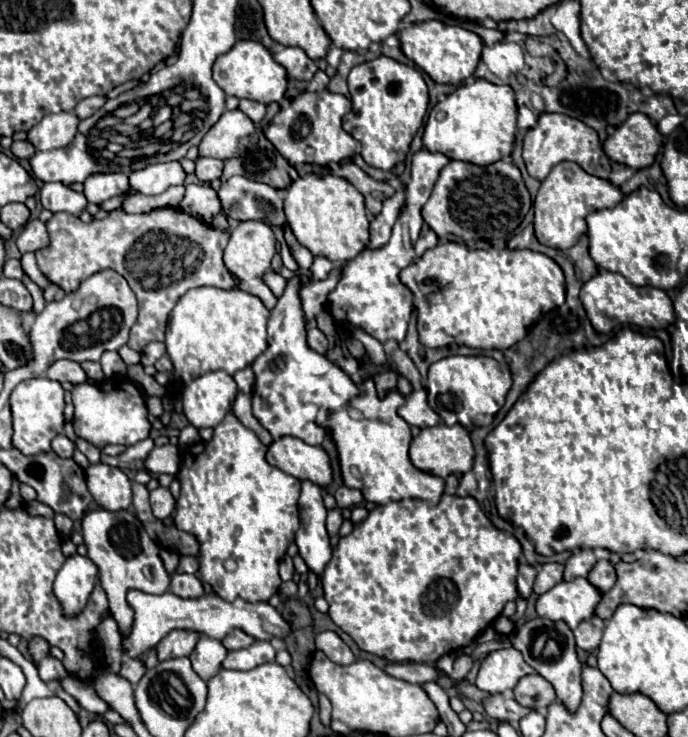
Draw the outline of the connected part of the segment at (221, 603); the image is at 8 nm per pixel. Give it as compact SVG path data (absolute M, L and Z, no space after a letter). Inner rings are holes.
M134 588L128 590L126 600L128 606L134 610L134 622L130 632L120 636L122 654L128 658L142 656L146 650L156 646L172 630L190 630L214 640L222 640L226 634L230 634L236 628L248 632L256 640L272 640L272 636L284 638L290 632L290 624L268 602L246 602L242 598L236 598L234 602L226 602L216 594L206 594L200 598L180 598L172 592L166 592L154 596Z

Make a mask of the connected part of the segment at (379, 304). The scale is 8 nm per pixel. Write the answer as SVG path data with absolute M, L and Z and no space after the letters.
M426 148L414 154L410 168L410 182L406 184L406 204L392 228L392 238L384 246L374 250L364 250L354 260L344 262L336 288L326 296L326 310L332 314L336 324L360 328L366 334L380 340L382 344L388 340L396 342L404 340L412 314L412 292L400 282L400 270L406 268L416 258L414 242L420 236L420 228L424 224L420 208L426 204L428 196L432 194L434 182L446 164L448 158L444 154L434 154L428 152Z

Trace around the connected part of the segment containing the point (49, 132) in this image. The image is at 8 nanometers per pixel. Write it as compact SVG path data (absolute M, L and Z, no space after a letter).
M60 112L60 114L48 114L44 116L36 126L28 132L28 142L36 150L54 150L64 148L72 142L76 128L78 128L78 116L74 112Z

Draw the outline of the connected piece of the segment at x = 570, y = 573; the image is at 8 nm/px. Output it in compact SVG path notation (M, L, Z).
M590 548L572 552L572 556L566 562L564 580L574 580L578 576L588 576L588 572L592 570L594 564L596 564L596 556L594 556L594 552Z

